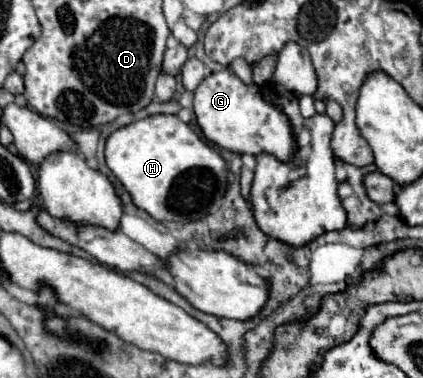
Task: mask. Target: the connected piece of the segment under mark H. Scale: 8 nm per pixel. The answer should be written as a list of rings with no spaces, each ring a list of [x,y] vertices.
[[[173,114],[147,116],[115,130],[107,138],[105,160],[131,194],[133,204],[157,222],[199,220],[219,208],[227,190],[225,160]]]

